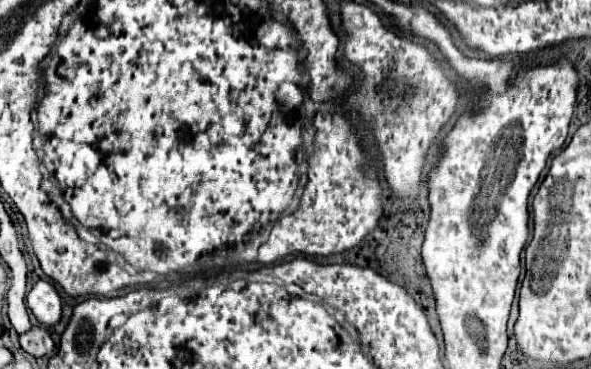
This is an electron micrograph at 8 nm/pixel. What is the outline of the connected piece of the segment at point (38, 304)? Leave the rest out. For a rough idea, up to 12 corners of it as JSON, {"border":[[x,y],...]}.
{"border":[[38,281],[28,307],[42,325],[56,325],[62,301],[54,285]]}

